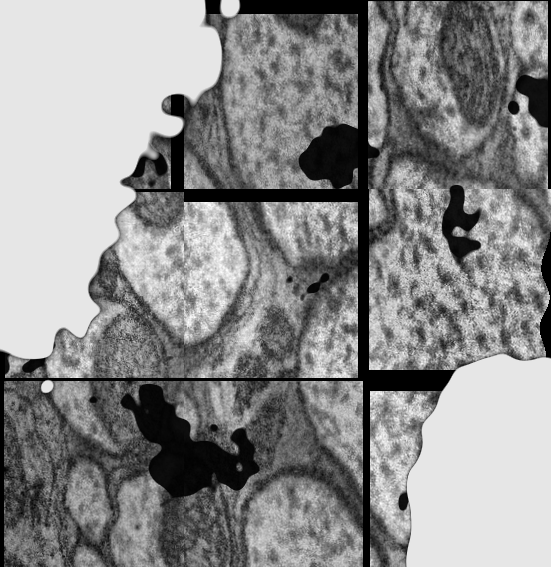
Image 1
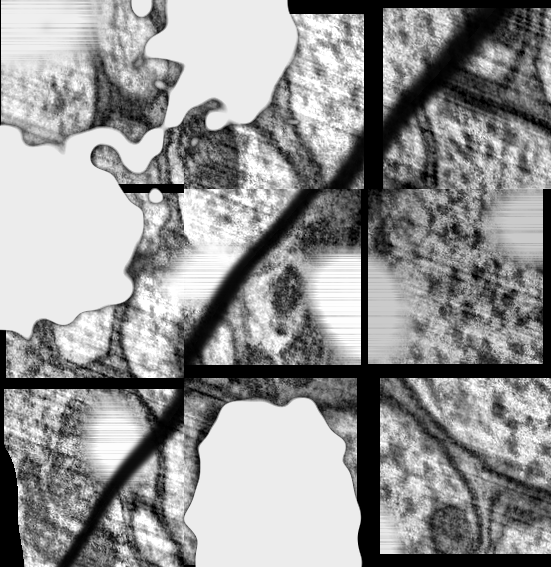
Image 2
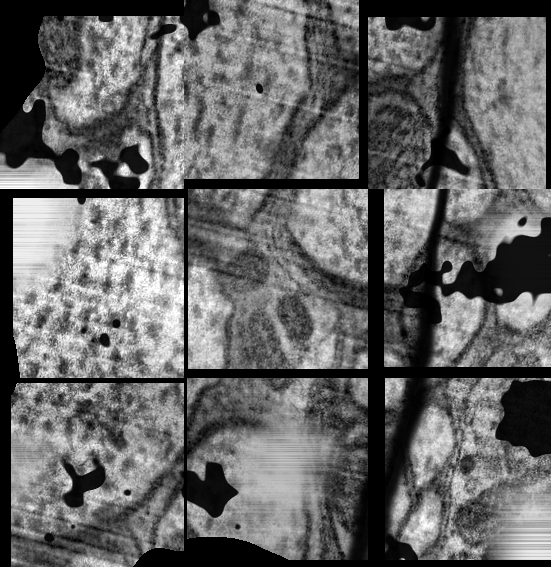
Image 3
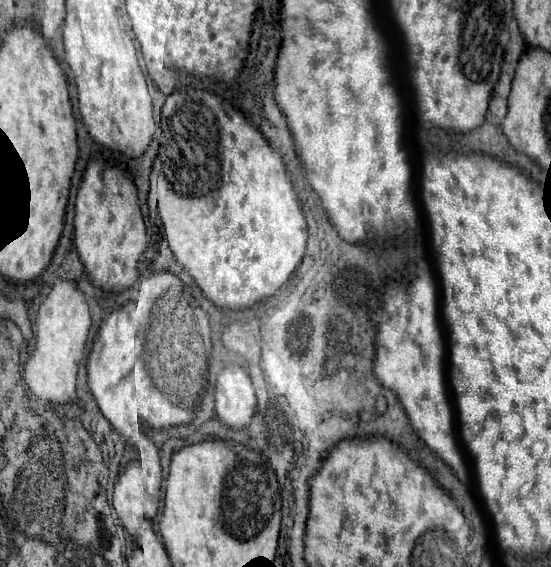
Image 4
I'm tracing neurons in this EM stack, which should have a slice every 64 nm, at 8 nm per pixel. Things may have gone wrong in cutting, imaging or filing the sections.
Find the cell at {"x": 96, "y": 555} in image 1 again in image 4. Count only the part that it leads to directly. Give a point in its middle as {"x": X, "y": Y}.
{"x": 150, "y": 560}

